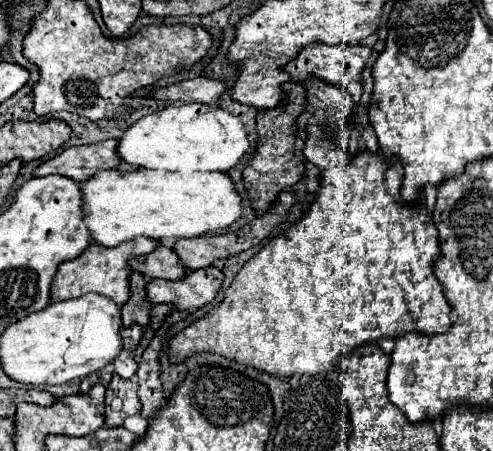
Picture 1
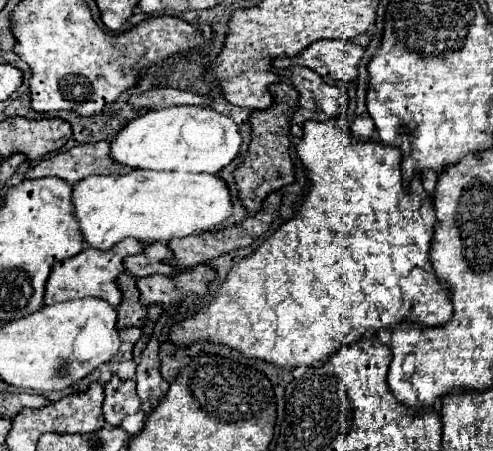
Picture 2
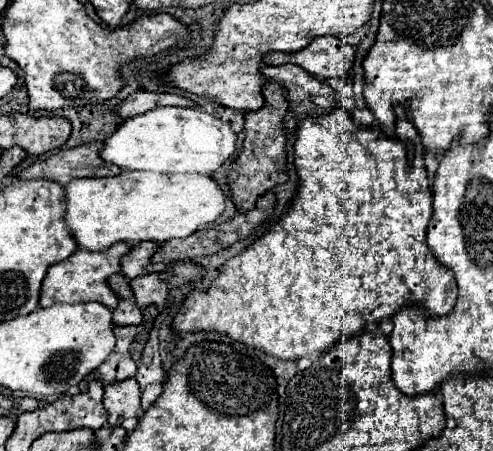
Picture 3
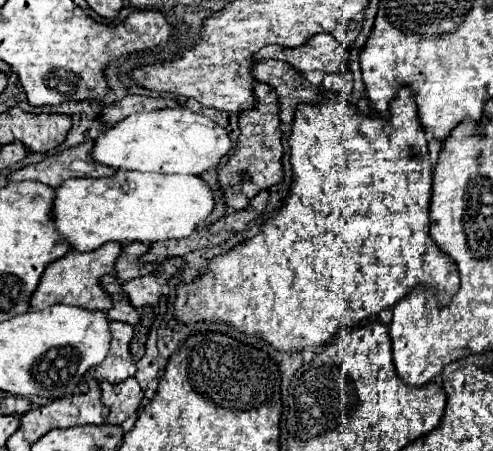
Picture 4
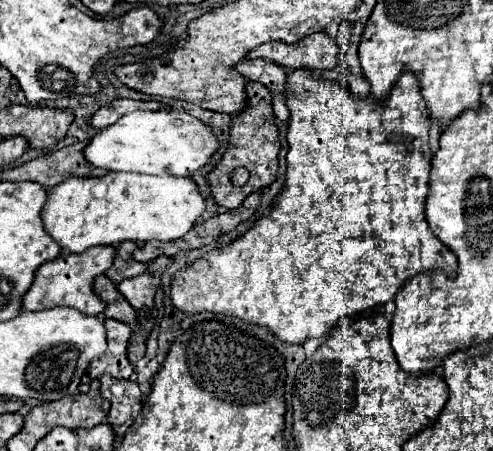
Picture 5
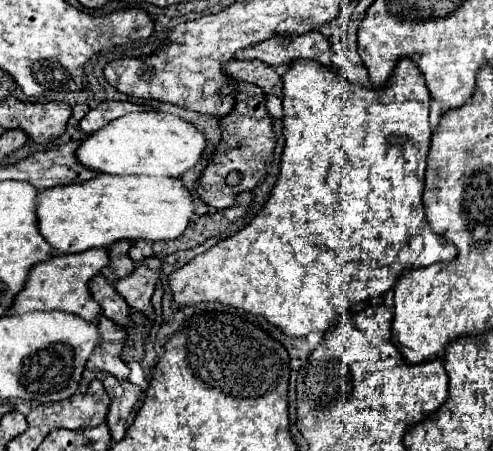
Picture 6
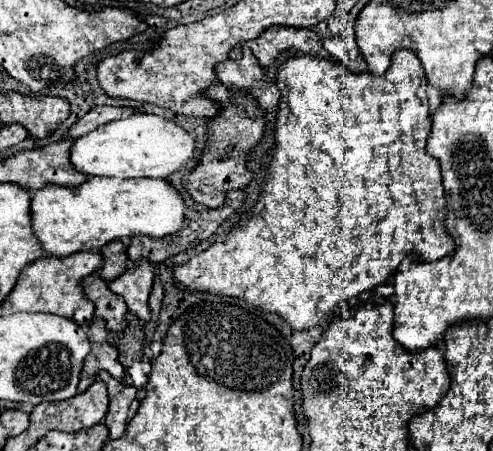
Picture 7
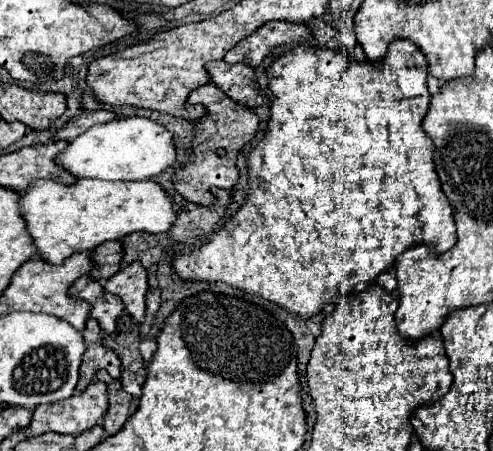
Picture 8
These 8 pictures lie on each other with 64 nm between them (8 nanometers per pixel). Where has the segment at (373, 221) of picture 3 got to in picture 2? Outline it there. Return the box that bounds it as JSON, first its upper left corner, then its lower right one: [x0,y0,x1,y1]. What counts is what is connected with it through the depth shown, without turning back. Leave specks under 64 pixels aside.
[170,116,454,368]

